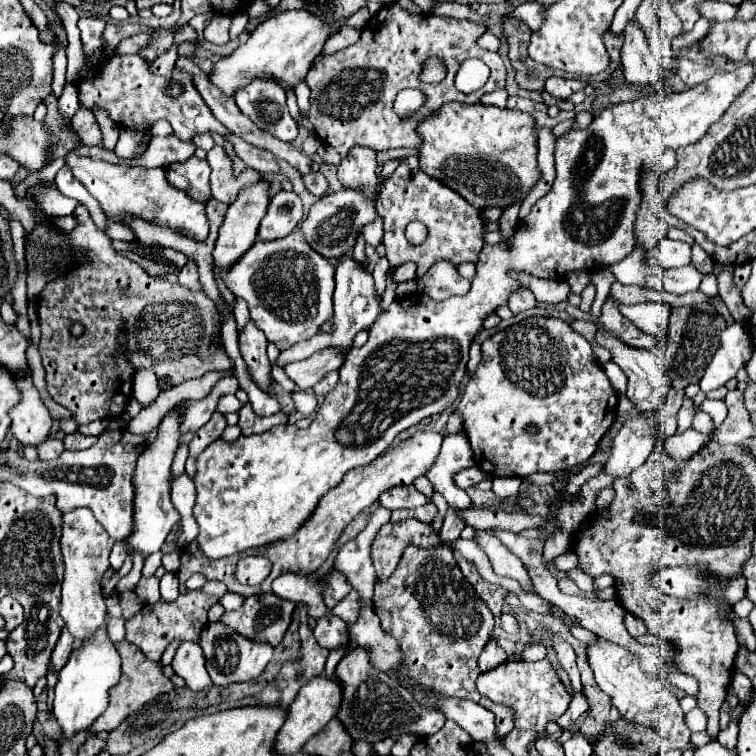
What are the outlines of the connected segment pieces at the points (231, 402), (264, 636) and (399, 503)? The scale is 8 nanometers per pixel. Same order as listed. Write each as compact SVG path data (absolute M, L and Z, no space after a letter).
M223 395L219 399L219 405L217 405L217 413L233 413L233 411L239 411L241 409L241 401L235 397L235 395Z
M259 593L247 597L241 609L225 613L221 621L235 627L241 635L267 641L275 647L281 643L293 611L295 603L279 599L273 593Z
M411 485L407 487L393 487L391 491L385 491L381 497L379 497L381 505L387 507L387 509L415 509L415 507L421 507L421 505L427 505L431 503L429 497L425 497L423 493L419 493L417 489L413 489Z

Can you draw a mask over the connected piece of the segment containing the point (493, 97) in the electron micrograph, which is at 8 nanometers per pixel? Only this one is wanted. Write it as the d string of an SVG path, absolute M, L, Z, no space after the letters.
M491 91L479 99L481 105L495 105L495 107L505 107L505 101L507 101L507 91Z

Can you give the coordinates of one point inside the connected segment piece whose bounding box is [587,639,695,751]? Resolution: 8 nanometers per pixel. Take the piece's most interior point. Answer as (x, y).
(639, 697)

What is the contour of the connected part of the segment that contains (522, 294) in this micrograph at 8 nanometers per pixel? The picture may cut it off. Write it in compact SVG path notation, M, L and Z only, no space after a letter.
M529 289L513 291L513 295L509 297L509 309L513 313L521 313L521 311L533 307L533 305L535 305L535 297L533 297L533 293Z

